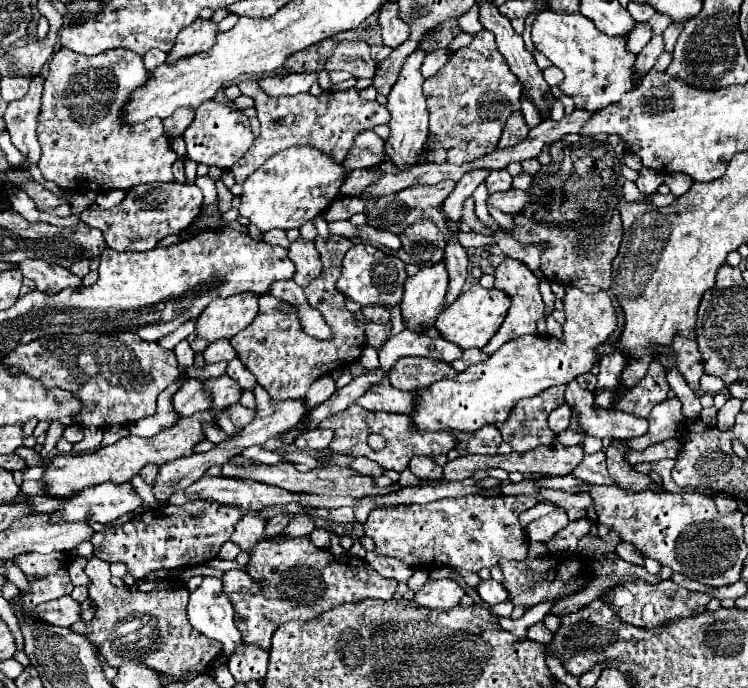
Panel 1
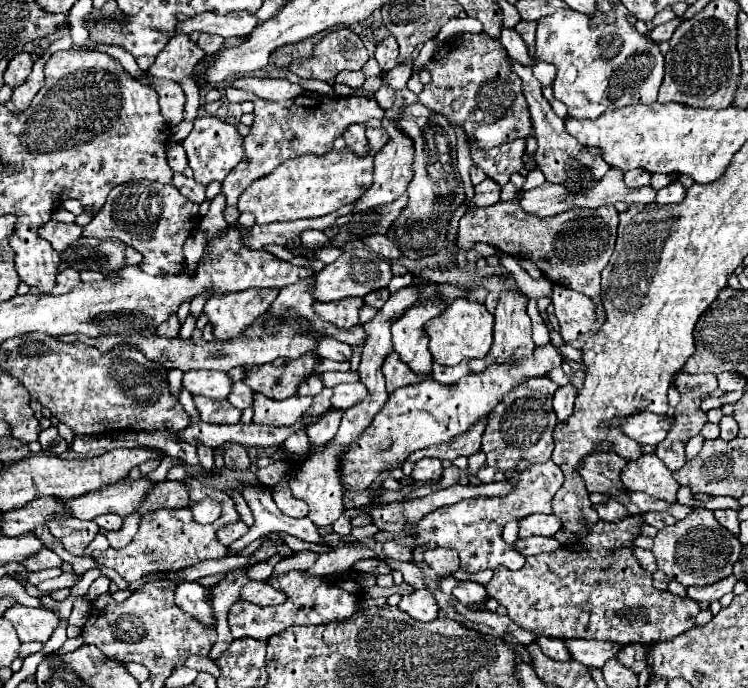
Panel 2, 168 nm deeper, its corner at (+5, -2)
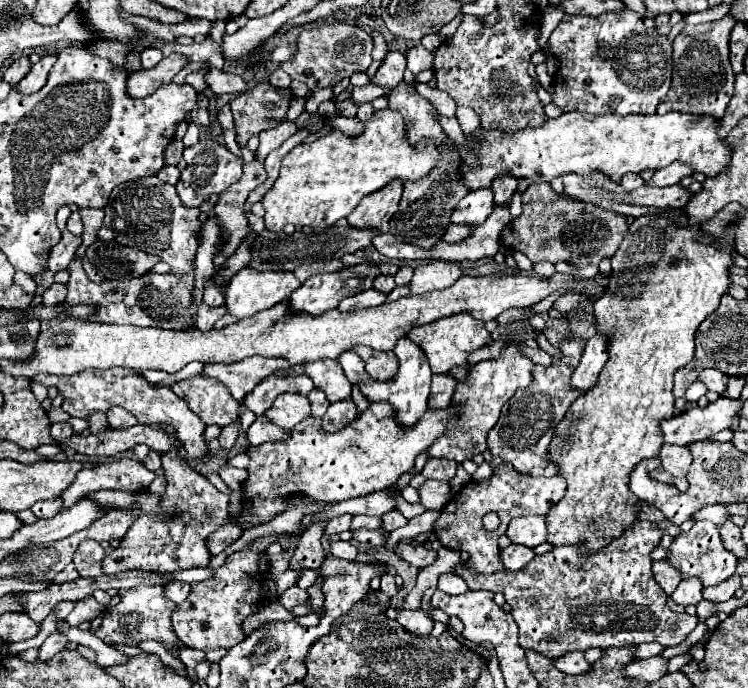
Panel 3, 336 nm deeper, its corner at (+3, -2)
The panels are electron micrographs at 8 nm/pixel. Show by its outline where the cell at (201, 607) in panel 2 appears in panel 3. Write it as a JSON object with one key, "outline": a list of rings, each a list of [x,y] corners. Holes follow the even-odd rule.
{"outline":[[[166,582],[164,584],[164,594],[174,604],[182,604],[182,600],[186,600],[186,596],[190,594],[190,584],[184,584],[184,582]]]}

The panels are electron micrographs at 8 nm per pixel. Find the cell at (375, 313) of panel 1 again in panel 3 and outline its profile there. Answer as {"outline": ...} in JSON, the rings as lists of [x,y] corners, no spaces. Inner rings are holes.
{"outline":[[[378,276],[378,278],[374,280],[374,288],[380,290],[380,292],[384,292],[384,294],[390,294],[390,292],[396,288],[394,276]]]}

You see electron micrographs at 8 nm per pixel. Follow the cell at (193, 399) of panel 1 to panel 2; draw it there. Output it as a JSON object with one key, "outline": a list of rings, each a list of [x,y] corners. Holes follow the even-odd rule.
{"outline":[[[186,372],[182,380],[182,388],[186,388],[192,396],[206,396],[206,398],[226,398],[230,392],[232,380],[226,372]]]}

